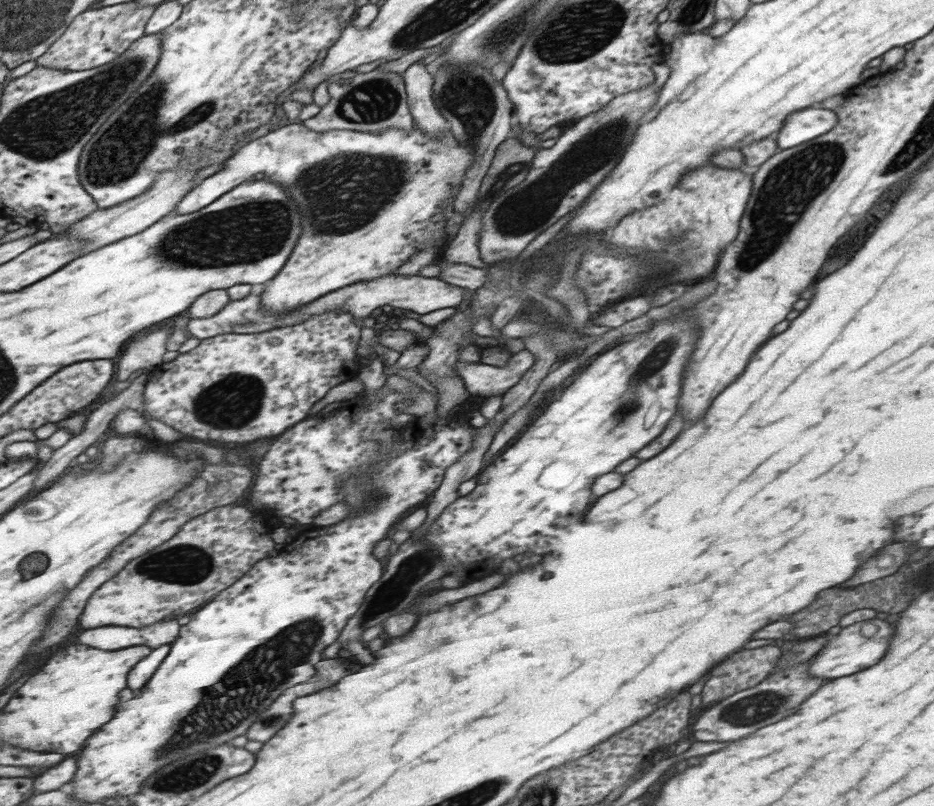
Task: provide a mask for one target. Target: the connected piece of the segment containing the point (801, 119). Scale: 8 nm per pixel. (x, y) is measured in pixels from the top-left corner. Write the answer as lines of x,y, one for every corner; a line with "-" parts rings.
805,108
801,112
793,112
789,120
785,120
785,128
777,132
777,146
781,150
813,140
825,132
829,132
837,124
836,113
823,108

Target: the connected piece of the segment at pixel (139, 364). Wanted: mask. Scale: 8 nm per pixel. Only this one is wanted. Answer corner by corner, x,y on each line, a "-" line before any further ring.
151,328
141,332
123,352
119,360
119,376
127,380
133,372
143,368
153,368
163,362
167,352
167,340
171,336
169,328

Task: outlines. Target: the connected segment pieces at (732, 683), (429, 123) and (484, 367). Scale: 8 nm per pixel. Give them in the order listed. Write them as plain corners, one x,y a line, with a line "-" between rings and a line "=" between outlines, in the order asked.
759,646
717,664
717,672
709,672
701,690
701,704
715,704
733,692
755,686
773,672
779,654
777,646
=
417,61
403,71
405,92
408,92
409,108
421,132
437,138
441,136
449,124
447,120
435,110
431,100
431,76
425,71
423,62
=
523,349
510,354
503,367
480,362
469,364
457,359
452,369
460,376
468,392
489,396
501,394
511,388
521,378
521,374
533,366
534,360
533,355

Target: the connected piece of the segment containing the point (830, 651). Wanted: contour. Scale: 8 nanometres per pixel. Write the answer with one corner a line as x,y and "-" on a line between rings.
877,618
843,627
837,634
831,636
829,641
825,642
823,649
819,649
819,652
812,656
813,660
807,664
809,672
813,672
813,676
823,678
823,680
859,672
859,670
875,664
885,654
889,636
891,636
891,624

